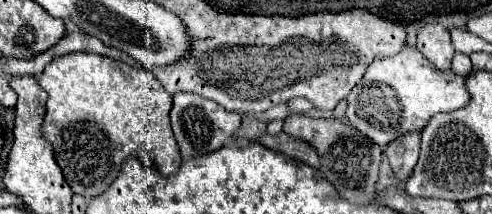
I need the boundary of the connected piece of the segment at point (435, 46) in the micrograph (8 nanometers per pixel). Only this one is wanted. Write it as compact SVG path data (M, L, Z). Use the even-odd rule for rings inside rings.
M427 24L417 34L417 48L421 54L427 56L427 60L441 68L449 70L451 58L453 58L453 46L449 32L439 24Z

